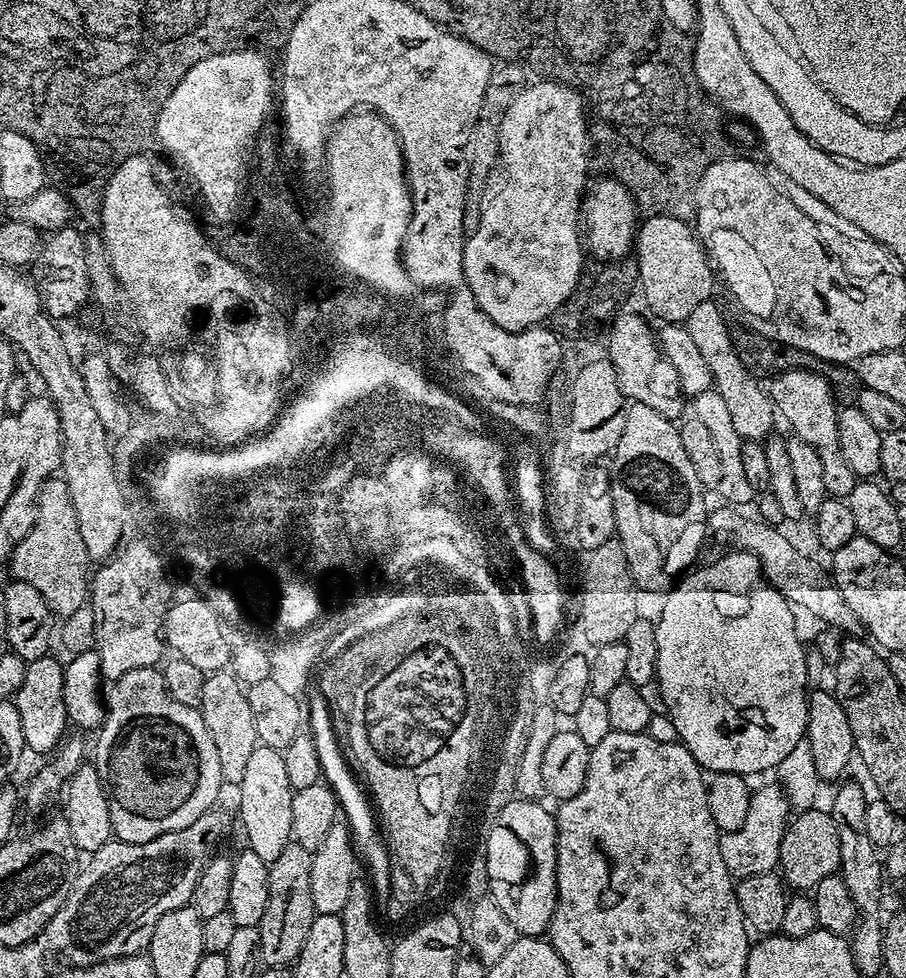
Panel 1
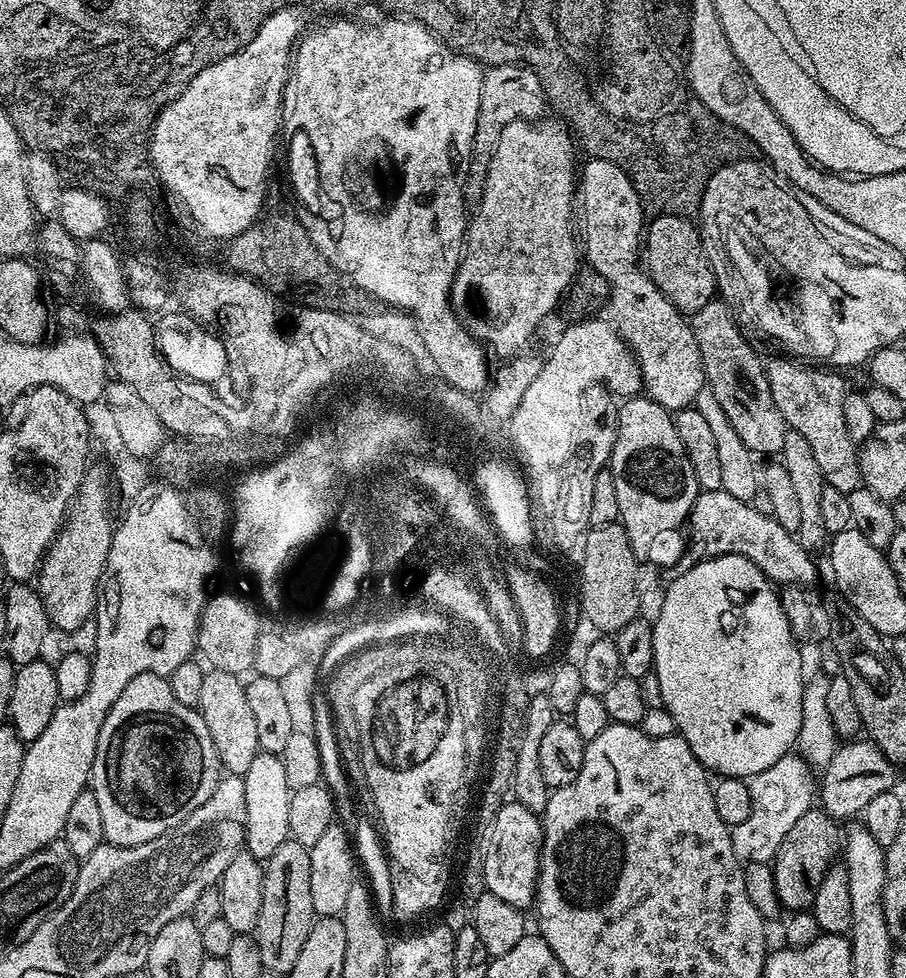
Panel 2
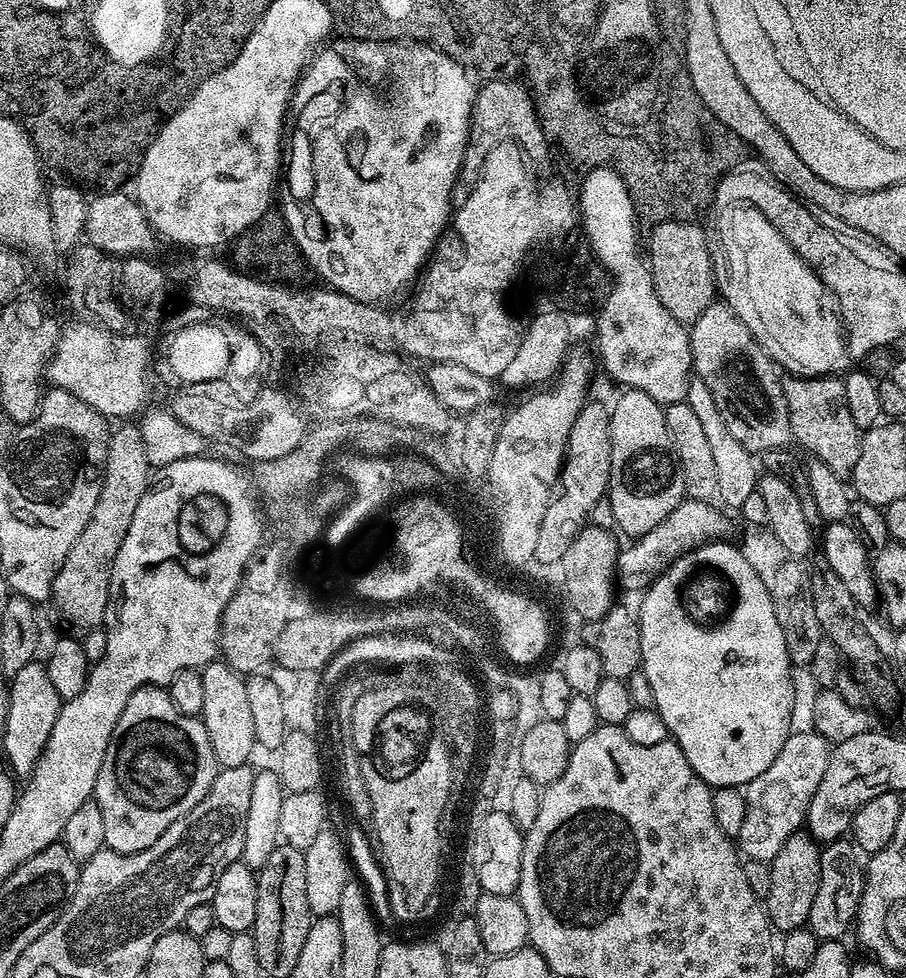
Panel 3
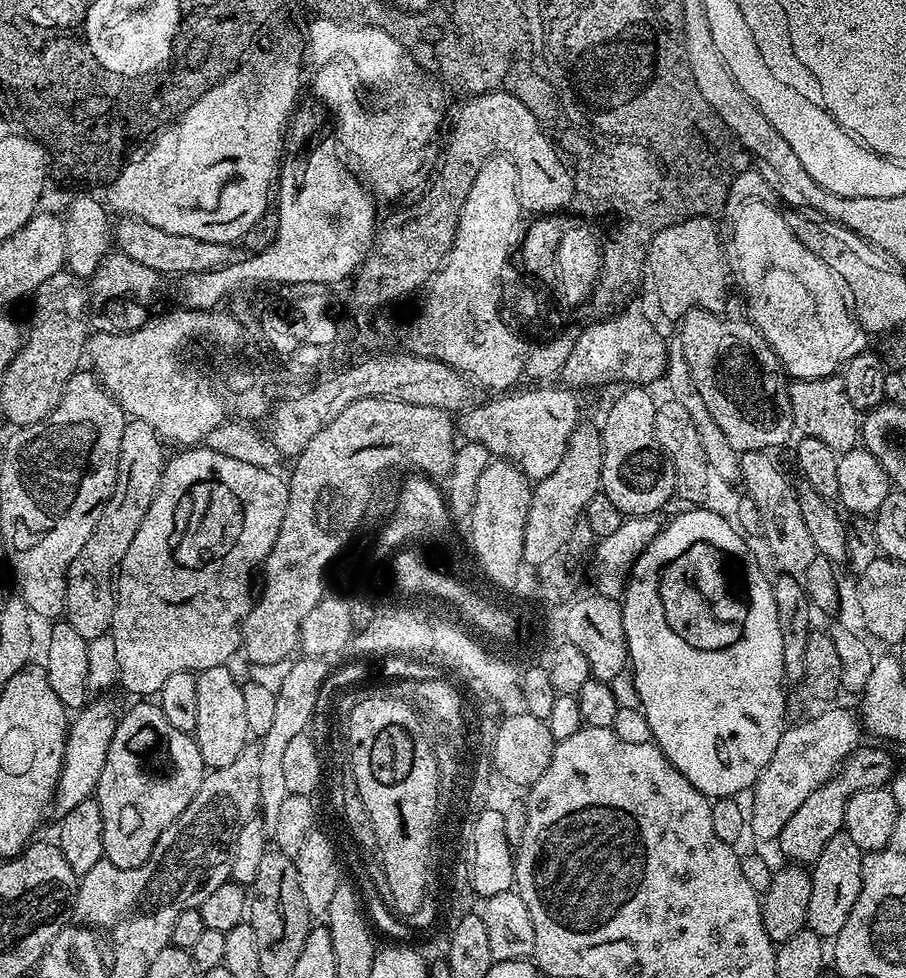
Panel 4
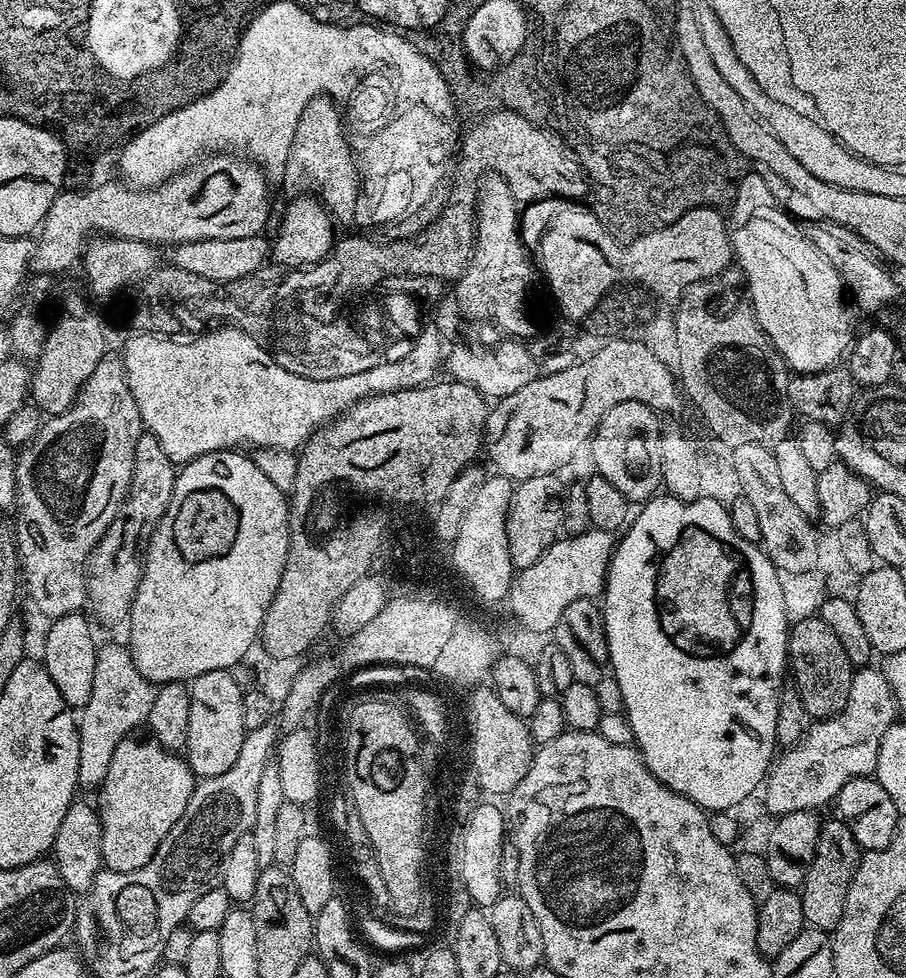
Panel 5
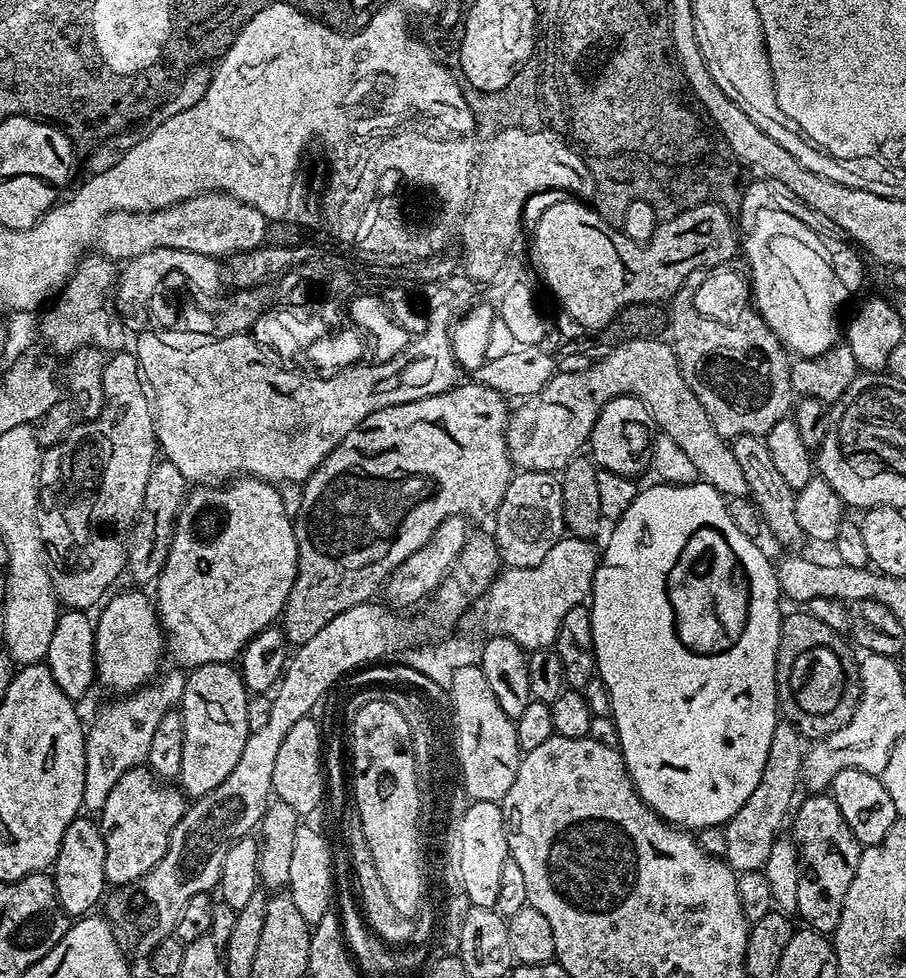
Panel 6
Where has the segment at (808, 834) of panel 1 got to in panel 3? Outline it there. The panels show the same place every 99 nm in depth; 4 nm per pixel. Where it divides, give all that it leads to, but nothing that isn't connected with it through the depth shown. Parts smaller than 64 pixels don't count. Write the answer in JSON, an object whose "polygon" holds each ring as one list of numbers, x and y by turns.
{"polygon":[[801,830,786,838,782,850,774,854,768,864,770,870,770,894,766,898,768,922,777,933,792,932,808,923,810,906,814,906,814,894,820,881,821,845]]}

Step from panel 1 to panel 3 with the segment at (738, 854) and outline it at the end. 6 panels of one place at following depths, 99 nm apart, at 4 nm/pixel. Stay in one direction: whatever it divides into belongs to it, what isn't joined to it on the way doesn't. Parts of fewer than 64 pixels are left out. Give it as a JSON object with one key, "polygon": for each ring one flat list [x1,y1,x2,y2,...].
{"polygon":[[814,730,808,732,793,731,786,738,782,750,778,750,778,758,751,780,743,789,746,798,746,822,738,837,738,848,749,860,770,862,778,850,793,834,801,831,808,818,810,798,814,798,814,790,818,790,818,782,822,782,822,774,826,774,826,762,830,751,830,742]]}

